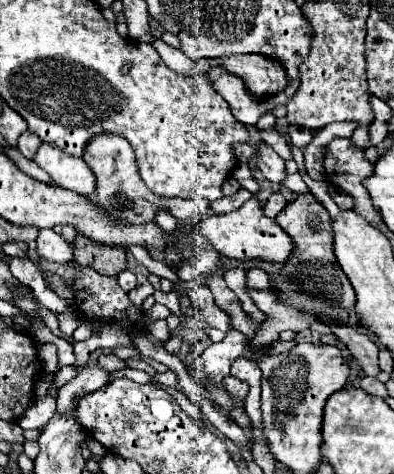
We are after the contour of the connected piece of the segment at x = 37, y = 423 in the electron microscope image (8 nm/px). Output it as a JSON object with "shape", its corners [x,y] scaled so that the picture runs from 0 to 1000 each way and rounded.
{"shape":[[[117,833],[107,842],[86,842],[76,863],[51,880],[46,897],[56,905],[107,905],[132,884],[137,867],[142,867],[142,842],[137,838]]]}

